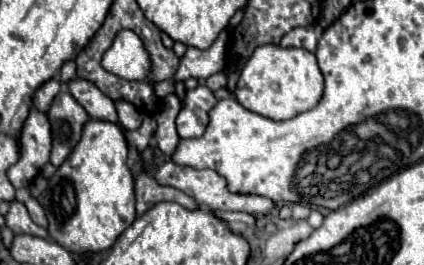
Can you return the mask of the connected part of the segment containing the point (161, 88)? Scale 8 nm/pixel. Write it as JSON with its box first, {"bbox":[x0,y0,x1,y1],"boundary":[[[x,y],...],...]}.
{"bbox":[154,79,174,99],"boundary":[[[166,79],[166,81],[160,81],[154,85],[154,95],[158,99],[164,99],[170,93],[174,93],[174,79]]]}

